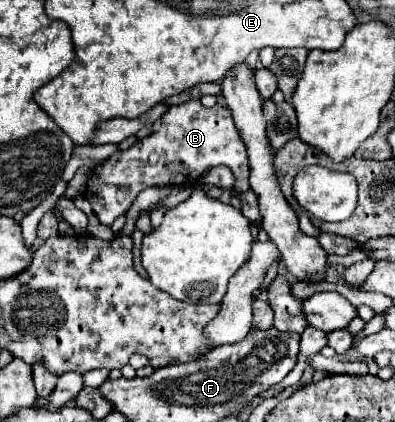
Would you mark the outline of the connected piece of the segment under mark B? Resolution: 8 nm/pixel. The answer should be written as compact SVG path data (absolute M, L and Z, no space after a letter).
M198 99L172 105L160 119L160 127L144 139L138 139L130 149L116 151L104 163L92 169L86 181L86 199L90 201L96 217L102 225L112 225L116 217L124 215L138 193L146 187L190 187L198 183L204 171L216 165L226 165L234 173L234 191L248 191L248 153L246 145L236 129L230 109L216 103L214 107L204 107Z

